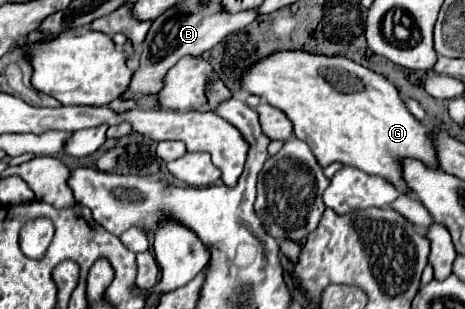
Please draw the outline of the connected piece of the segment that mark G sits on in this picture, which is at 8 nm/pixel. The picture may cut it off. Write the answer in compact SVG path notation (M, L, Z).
M274 53L244 73L242 89L284 111L294 125L294 135L310 145L322 167L340 161L368 175L384 177L404 193L410 189L400 173L402 159L410 157L438 167L430 129L410 115L398 89L386 77L346 57Z

